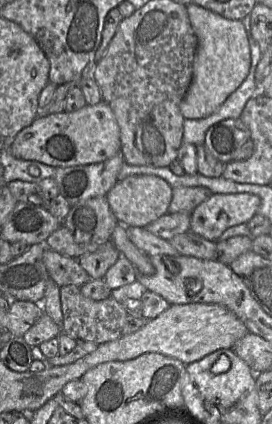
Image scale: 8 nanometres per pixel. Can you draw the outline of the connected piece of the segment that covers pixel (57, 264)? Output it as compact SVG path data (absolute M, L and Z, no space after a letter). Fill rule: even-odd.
M47 247L44 248L43 263L49 277L60 287L65 285L81 287L95 280L81 267L78 259L61 255Z

